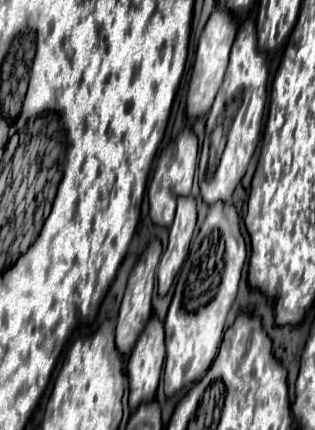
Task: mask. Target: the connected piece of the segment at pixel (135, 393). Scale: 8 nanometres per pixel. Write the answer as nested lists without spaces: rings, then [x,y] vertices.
[[[152,316],[136,340],[126,366],[130,380],[128,402],[132,410],[136,410],[140,402],[150,402],[156,396],[164,356],[164,326],[156,316]]]

